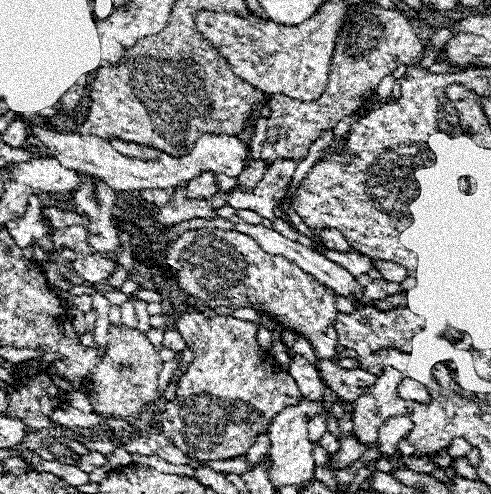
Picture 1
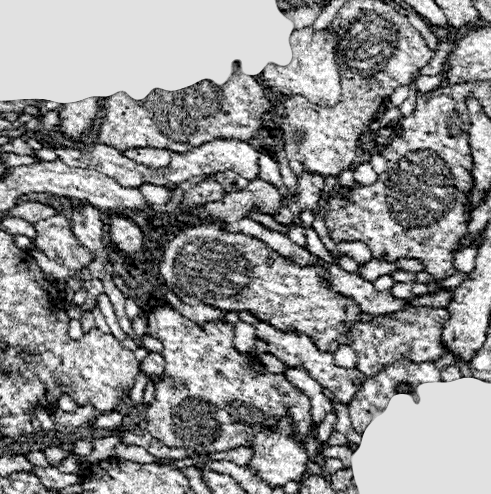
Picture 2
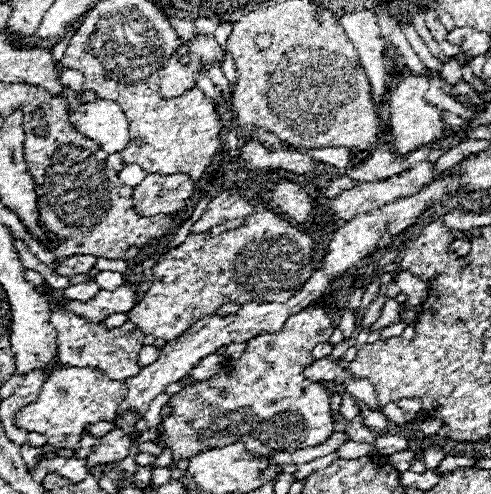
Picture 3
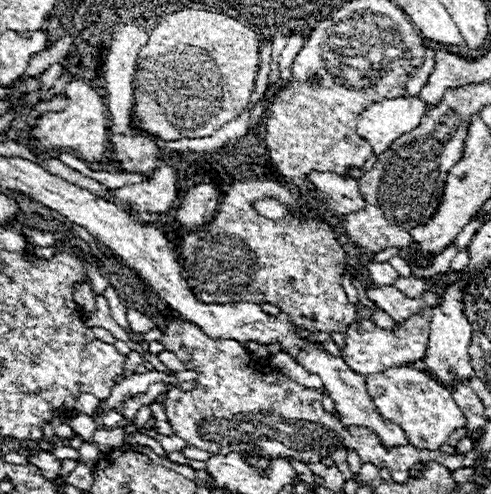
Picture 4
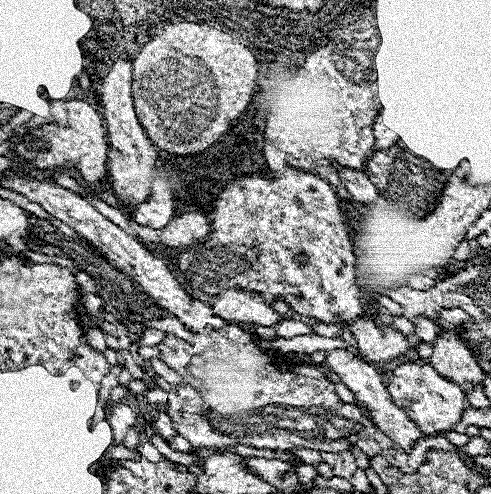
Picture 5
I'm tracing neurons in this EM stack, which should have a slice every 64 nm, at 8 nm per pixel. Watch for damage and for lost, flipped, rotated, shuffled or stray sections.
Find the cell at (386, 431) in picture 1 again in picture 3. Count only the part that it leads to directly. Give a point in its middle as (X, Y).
(111, 449)

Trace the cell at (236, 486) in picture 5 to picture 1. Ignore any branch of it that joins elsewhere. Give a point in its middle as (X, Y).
(293, 453)

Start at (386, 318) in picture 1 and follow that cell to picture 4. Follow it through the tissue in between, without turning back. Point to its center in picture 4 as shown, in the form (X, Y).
(368, 350)

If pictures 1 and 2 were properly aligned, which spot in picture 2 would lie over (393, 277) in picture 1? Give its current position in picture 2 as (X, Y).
(410, 280)

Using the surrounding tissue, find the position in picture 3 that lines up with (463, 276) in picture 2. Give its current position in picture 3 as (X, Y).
(33, 279)

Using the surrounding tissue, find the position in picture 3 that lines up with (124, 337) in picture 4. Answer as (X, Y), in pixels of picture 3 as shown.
(367, 334)

